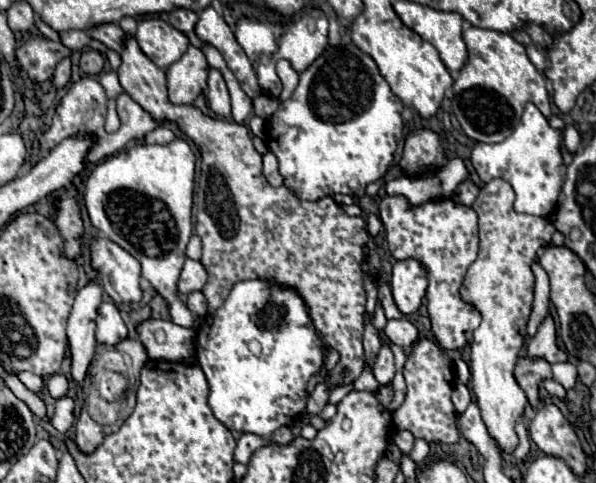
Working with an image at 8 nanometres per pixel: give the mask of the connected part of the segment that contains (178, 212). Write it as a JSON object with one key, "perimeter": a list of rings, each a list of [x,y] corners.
{"perimeter":[[[175,138],[165,146],[137,144],[127,148],[103,162],[99,162],[85,182],[85,206],[89,218],[97,230],[103,232],[111,242],[119,244],[141,264],[141,276],[151,282],[151,286],[169,302],[171,320],[179,326],[191,328],[193,314],[177,296],[177,280],[185,262],[185,246],[193,234],[191,206],[193,206],[193,180],[195,180],[195,154],[183,138]]]}

